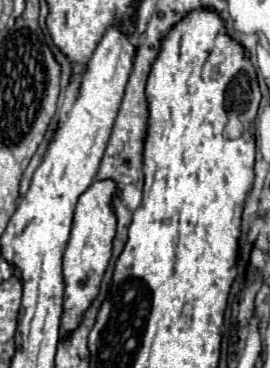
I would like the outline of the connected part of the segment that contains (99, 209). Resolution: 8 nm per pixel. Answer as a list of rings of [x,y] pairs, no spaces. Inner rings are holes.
[[[94,179],[92,185],[78,199],[70,241],[68,241],[64,263],[62,263],[64,267],[64,313],[62,313],[62,323],[60,323],[62,339],[70,337],[70,333],[78,329],[86,309],[90,307],[90,301],[98,297],[102,277],[112,257],[112,241],[116,237],[116,213],[112,205],[116,191],[118,191],[116,181]]]

